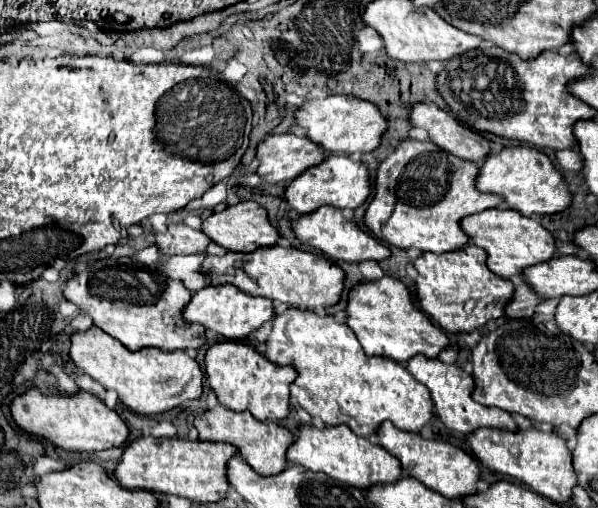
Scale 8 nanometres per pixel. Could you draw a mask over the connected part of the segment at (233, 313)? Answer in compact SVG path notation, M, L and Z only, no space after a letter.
M211 285L211 287L205 287L205 289L197 291L191 297L191 301L187 303L187 307L183 309L183 317L189 323L199 323L205 329L217 331L219 335L223 335L227 339L233 339L233 341L245 339L247 335L257 331L263 323L271 321L273 315L275 315L275 311L273 311L273 301L271 299L247 295L247 293L239 291L233 285L215 285L215 287Z

